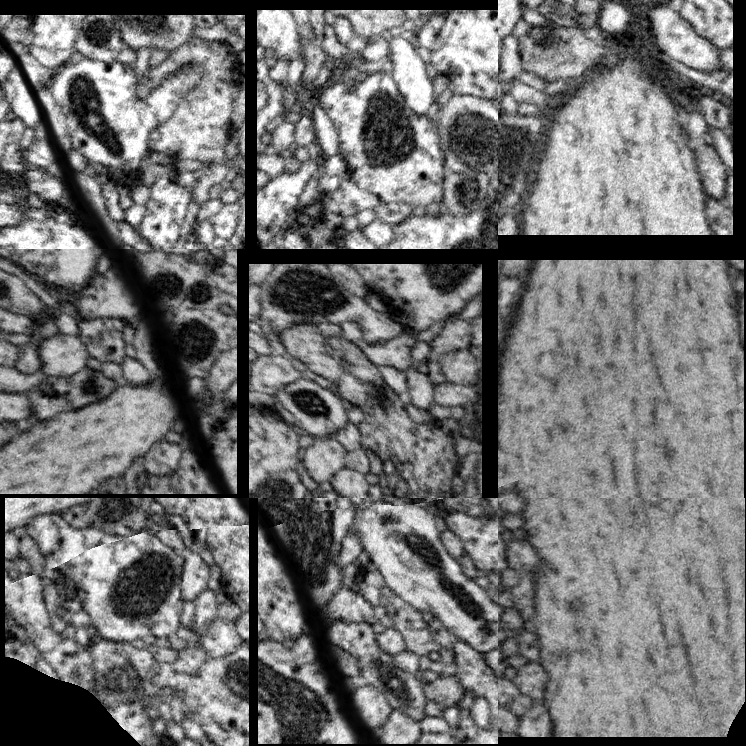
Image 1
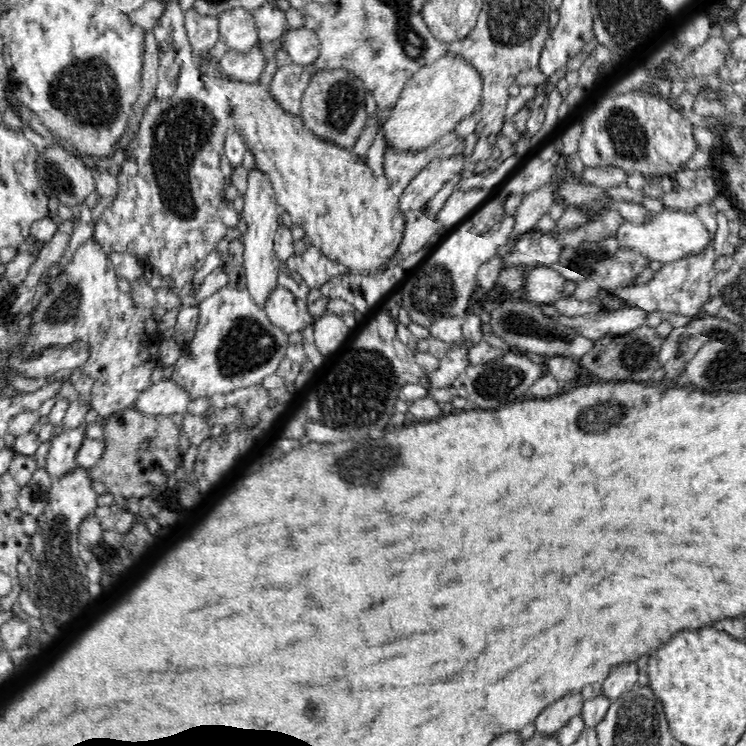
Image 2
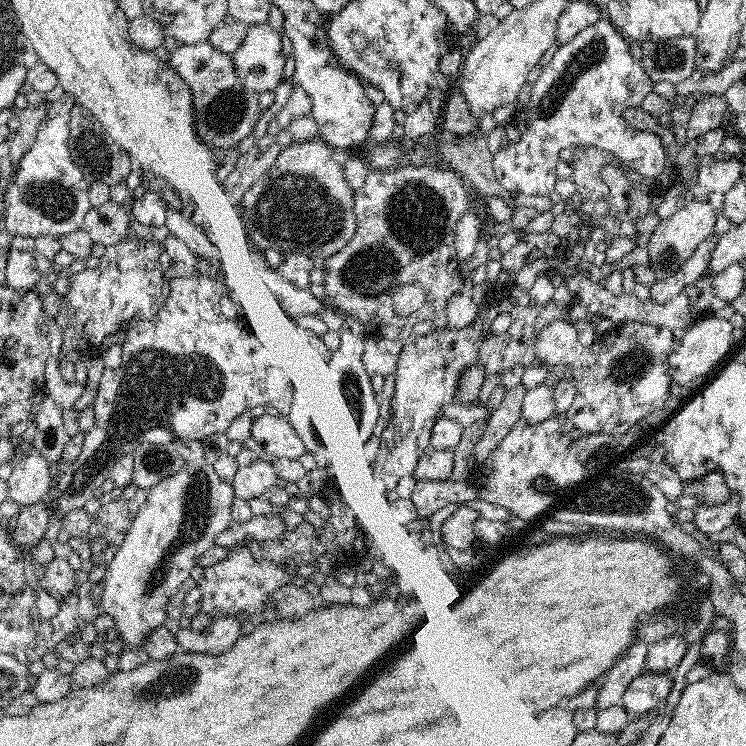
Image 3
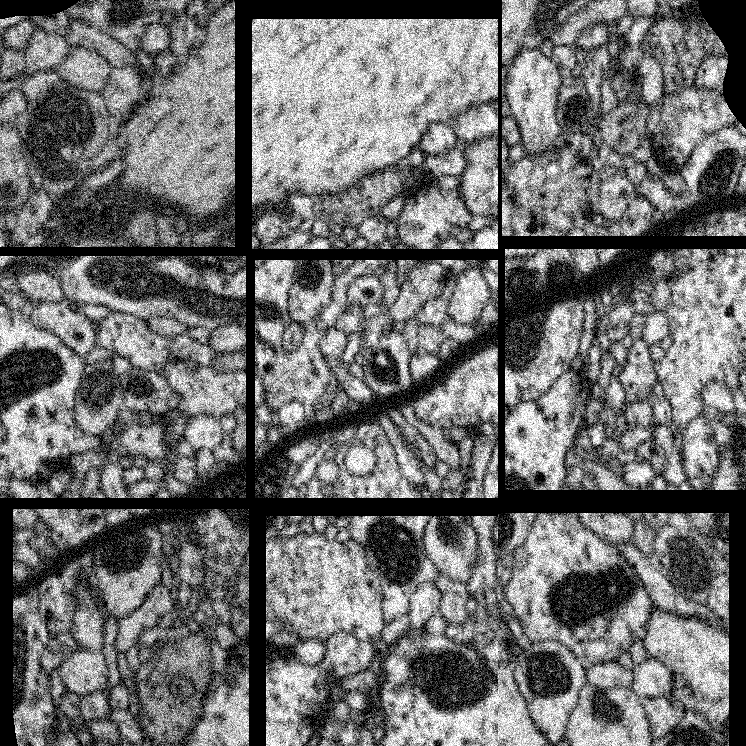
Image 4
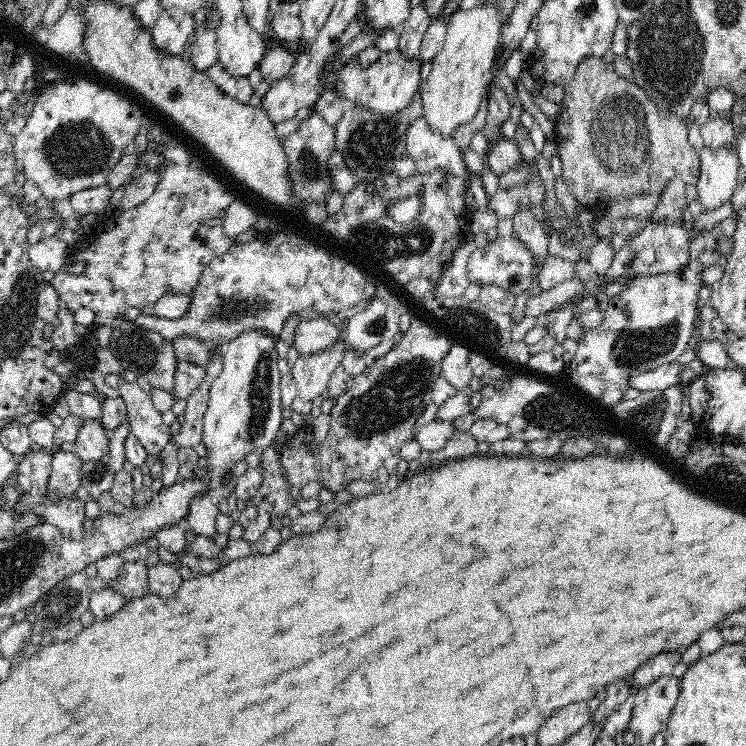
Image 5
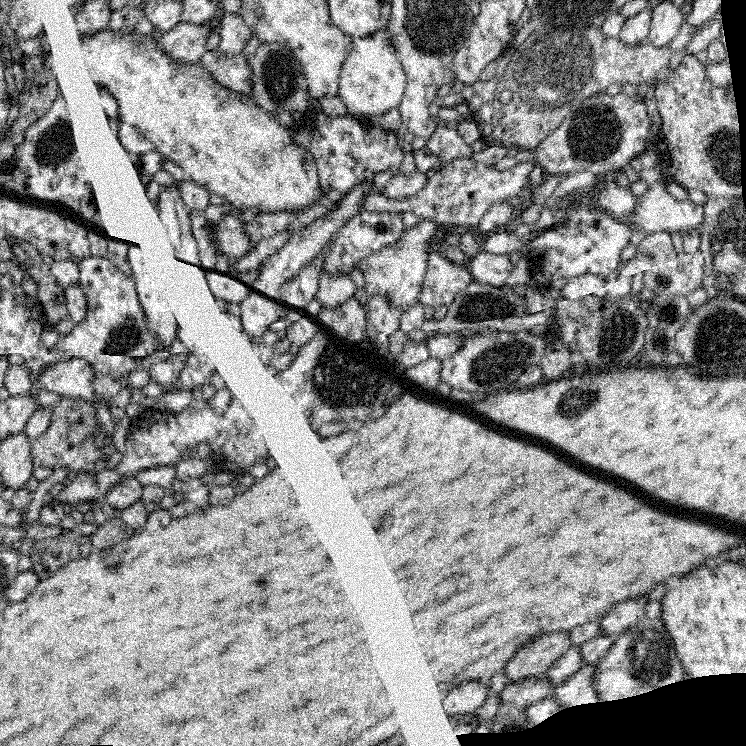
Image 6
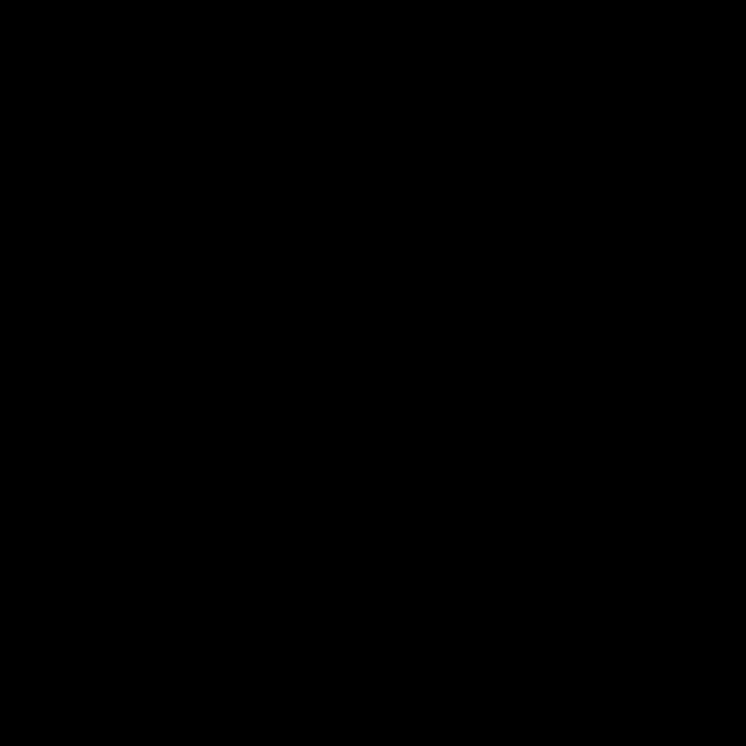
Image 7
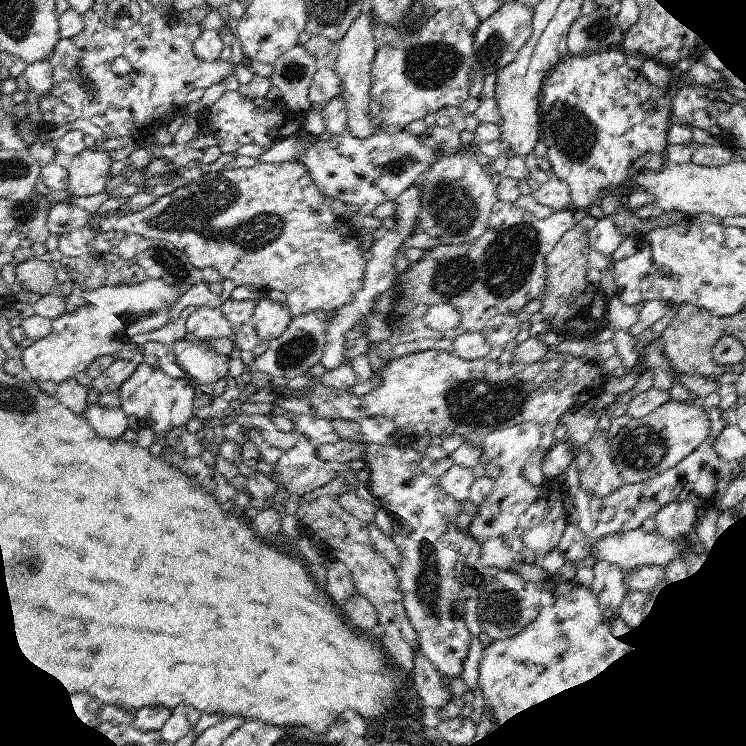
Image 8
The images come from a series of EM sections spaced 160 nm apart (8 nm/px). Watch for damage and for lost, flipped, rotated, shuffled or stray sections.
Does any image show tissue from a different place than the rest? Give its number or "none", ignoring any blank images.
none

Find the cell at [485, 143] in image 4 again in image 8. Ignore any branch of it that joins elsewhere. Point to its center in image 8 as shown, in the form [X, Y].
[121, 371]

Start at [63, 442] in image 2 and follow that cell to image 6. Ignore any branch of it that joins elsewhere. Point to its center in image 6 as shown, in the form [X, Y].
[12, 416]

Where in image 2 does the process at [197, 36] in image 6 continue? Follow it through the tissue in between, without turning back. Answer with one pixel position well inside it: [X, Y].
[236, 68]

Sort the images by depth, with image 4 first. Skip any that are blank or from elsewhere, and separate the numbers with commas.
4, 8, 3, 1, 5, 6, 2

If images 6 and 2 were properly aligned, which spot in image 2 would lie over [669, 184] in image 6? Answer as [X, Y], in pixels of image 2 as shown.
[707, 215]

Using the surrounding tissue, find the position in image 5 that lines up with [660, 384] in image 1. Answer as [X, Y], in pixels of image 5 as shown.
[492, 644]

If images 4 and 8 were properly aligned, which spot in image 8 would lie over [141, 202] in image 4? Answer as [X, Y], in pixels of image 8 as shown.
[317, 640]

